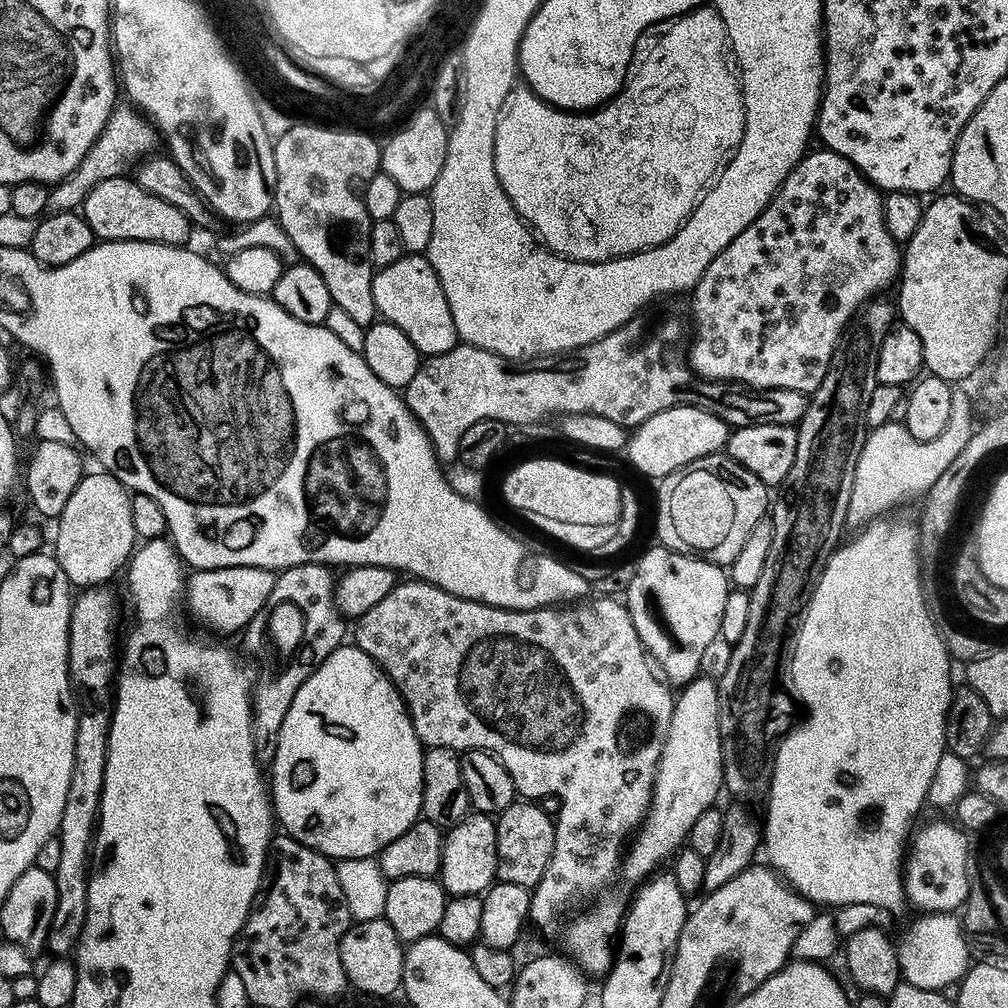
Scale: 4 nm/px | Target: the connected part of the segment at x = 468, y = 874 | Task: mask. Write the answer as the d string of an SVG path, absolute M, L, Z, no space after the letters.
M473 811L447 829L438 879L449 897L476 898L487 892L496 880L497 866L496 822L491 815Z

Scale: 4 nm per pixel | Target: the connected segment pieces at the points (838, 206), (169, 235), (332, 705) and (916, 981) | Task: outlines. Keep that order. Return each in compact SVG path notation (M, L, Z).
M821 147L820 152L809 151L792 168L791 174L780 183L780 189L765 208L726 246L717 254L710 266L701 274L691 289L692 314L691 319L696 319L696 341L692 344L691 367L697 368L704 376L703 379L712 382L725 382L724 380L736 380L744 382L745 387L761 392L773 389L794 389L796 392L811 394L816 392L818 386L825 377L829 360L833 350L840 339L845 325L855 316L856 312L864 306L878 291L884 289L891 281L899 277L902 270L902 252L899 243L886 230L884 218L884 196L881 189L875 184L869 184L865 176L851 164L842 154L832 152L829 148Z
M127 175L101 180L86 194L82 215L97 241L149 240L155 244L183 245L190 221L180 209L160 197L152 196Z
M355 646L335 648L298 686L298 692L294 694L294 700L290 702L290 708L286 710L286 718L282 718L282 726L276 736L276 746L271 756L270 795L272 810L279 827L281 824L284 827L281 829L293 840L297 840L298 843L304 844L308 848L313 848L315 852L320 852L333 861L375 857L386 845L394 842L394 838L406 834L406 830L410 830L410 826L421 819L420 807L422 806L422 790L424 789L424 779L422 778L424 748L420 739L416 737L412 719L408 717L408 708L404 704L400 692L393 686L391 678L361 648Z
M947 912L924 914L916 919L920 920L914 921L912 929L898 940L903 983L913 984L928 991L947 990L951 984L952 987L959 985L970 967L970 940L961 921Z

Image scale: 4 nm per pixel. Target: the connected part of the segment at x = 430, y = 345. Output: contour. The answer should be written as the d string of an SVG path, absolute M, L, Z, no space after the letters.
M405 254L390 266L379 269L373 275L372 289L377 313L387 323L398 326L410 342L425 357L441 356L456 347L458 337L446 294L440 285L434 266L430 266L427 255Z

